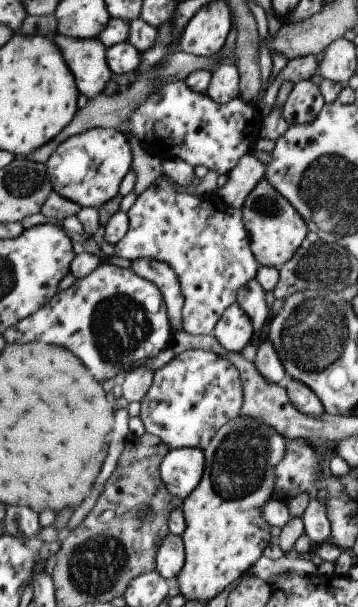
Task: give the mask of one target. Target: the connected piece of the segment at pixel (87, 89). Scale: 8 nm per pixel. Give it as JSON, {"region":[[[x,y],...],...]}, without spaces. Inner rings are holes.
{"region":[[[58,34],[52,41],[59,47],[64,63],[75,78],[77,92],[87,98],[100,94],[112,79],[103,43],[97,37],[76,39]]]}

